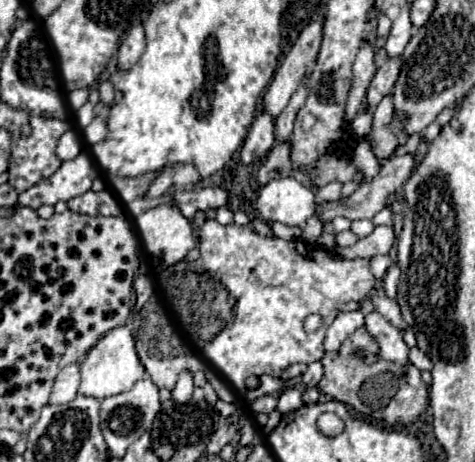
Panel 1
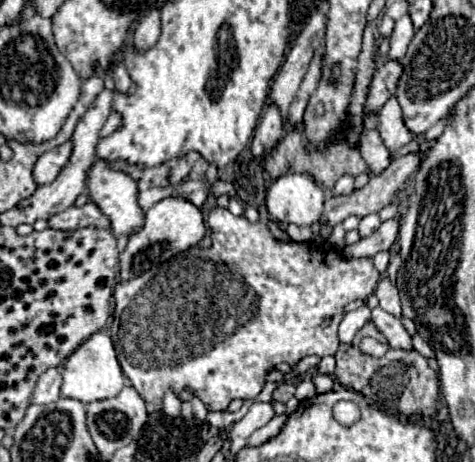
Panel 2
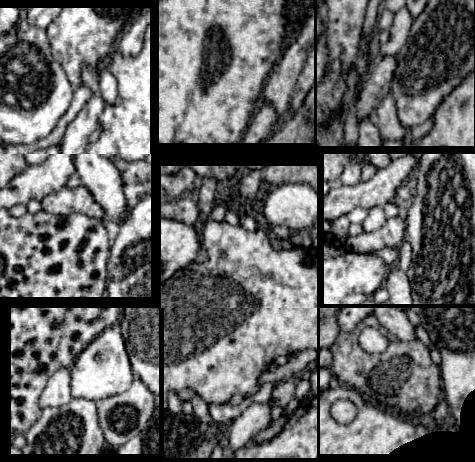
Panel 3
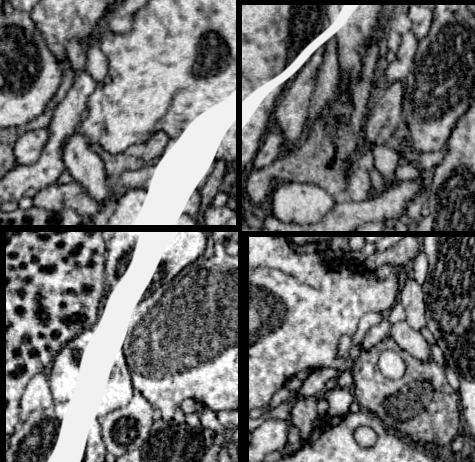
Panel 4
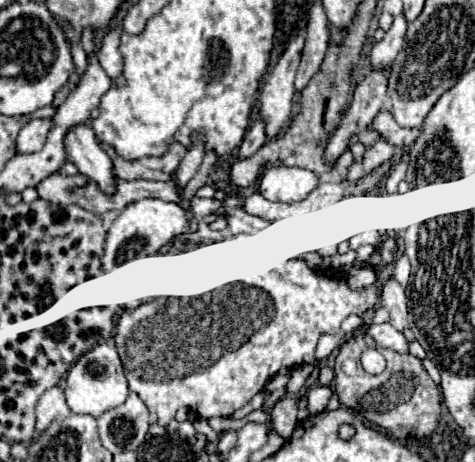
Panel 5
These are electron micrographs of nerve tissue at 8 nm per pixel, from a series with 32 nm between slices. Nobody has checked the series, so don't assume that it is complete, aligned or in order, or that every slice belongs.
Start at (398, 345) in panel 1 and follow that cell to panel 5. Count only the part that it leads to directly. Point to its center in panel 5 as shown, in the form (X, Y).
(384, 335)

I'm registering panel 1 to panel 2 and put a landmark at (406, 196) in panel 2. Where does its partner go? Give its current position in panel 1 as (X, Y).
(396, 204)

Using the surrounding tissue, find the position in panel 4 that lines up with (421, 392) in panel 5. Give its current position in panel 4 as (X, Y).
(440, 398)

